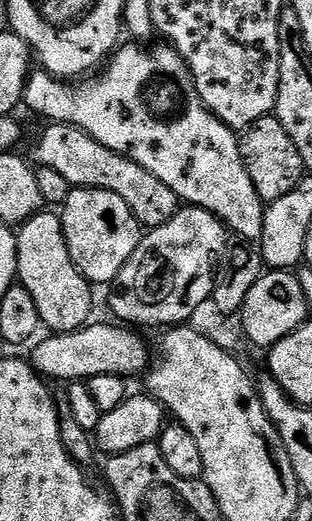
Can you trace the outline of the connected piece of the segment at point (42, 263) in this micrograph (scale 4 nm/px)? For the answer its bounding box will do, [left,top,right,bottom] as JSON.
[17,210,93,333]

